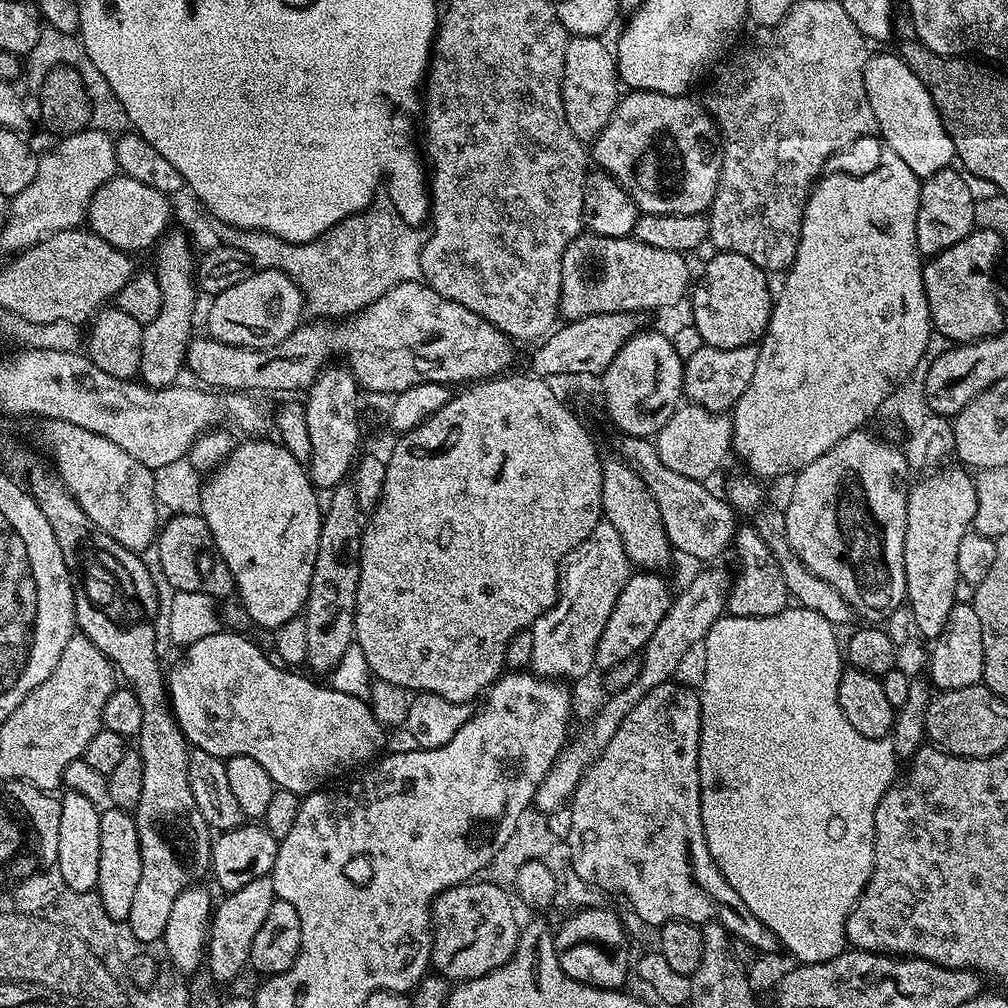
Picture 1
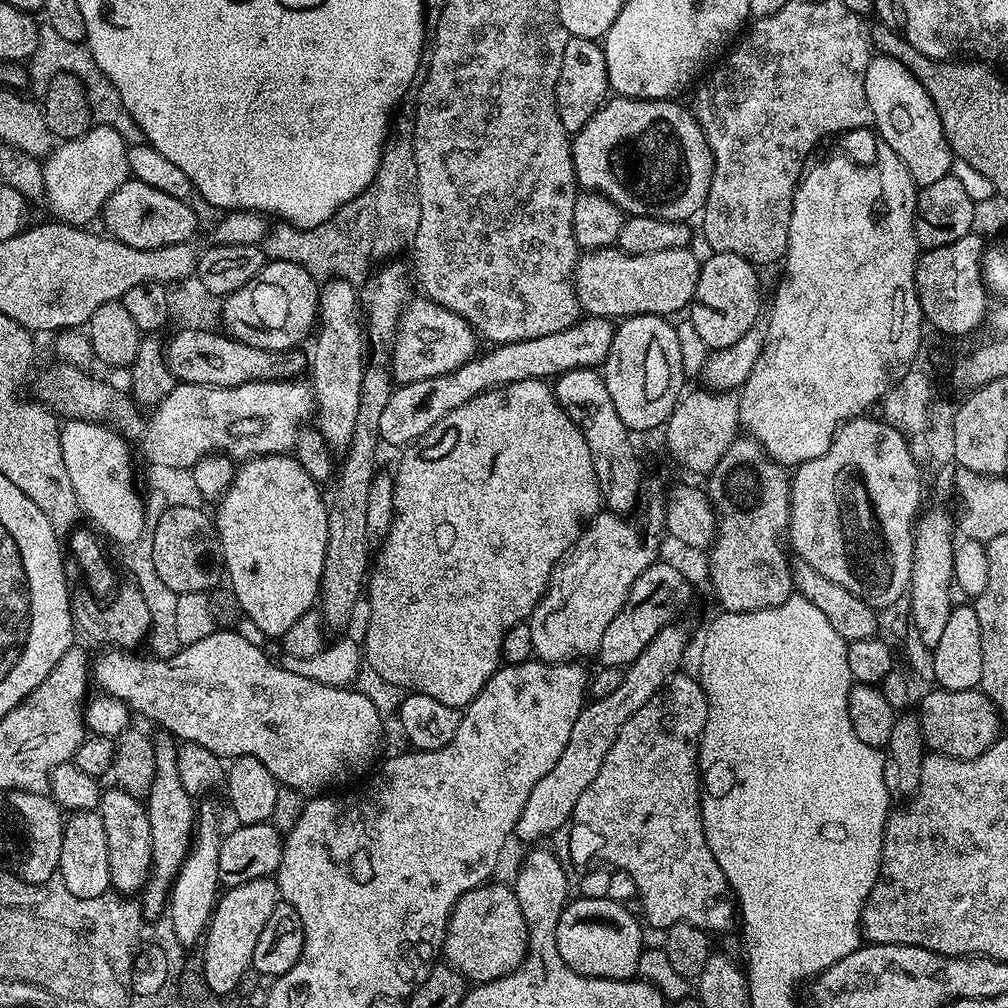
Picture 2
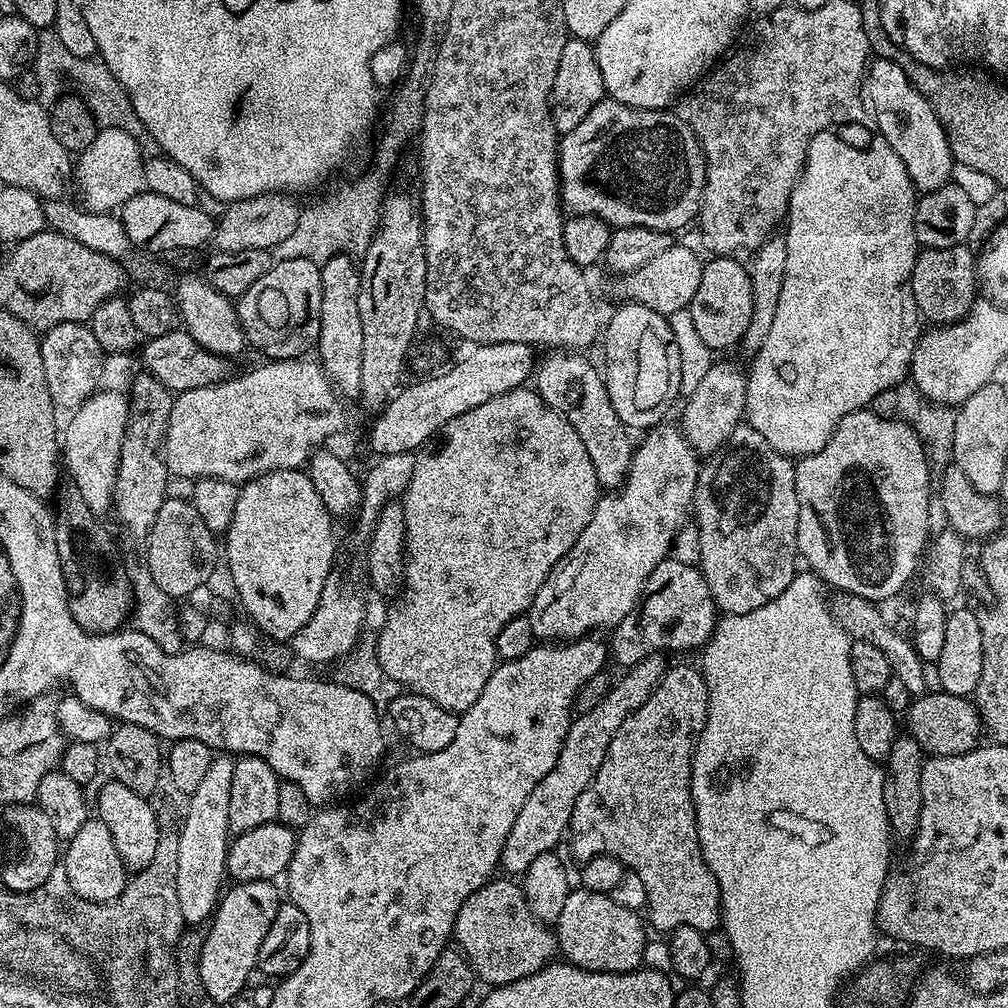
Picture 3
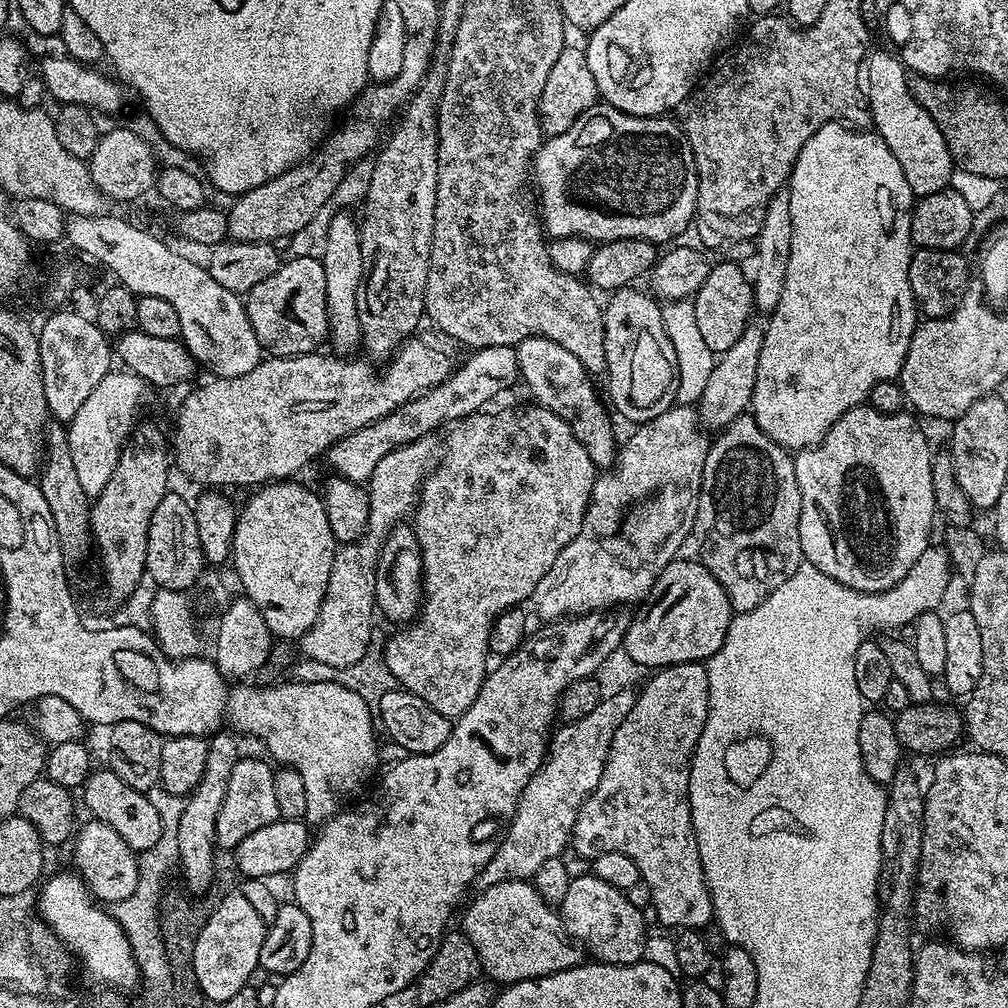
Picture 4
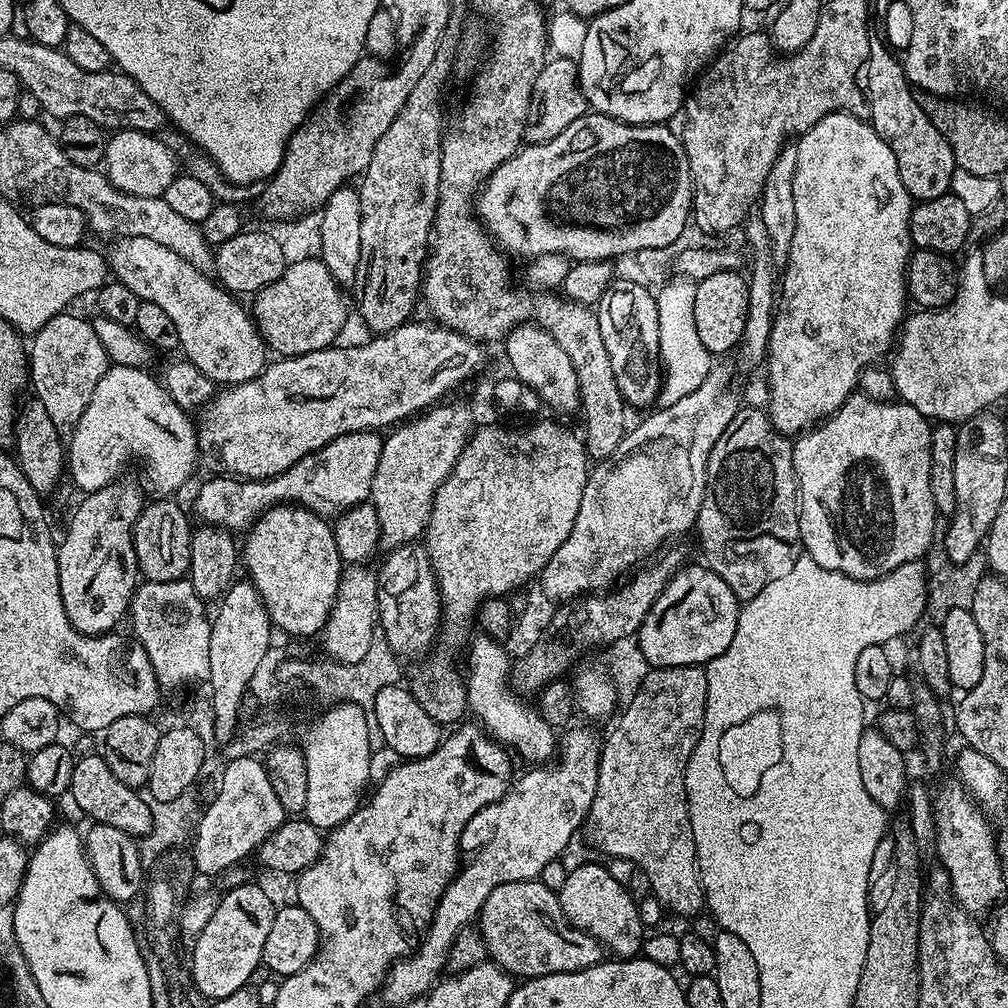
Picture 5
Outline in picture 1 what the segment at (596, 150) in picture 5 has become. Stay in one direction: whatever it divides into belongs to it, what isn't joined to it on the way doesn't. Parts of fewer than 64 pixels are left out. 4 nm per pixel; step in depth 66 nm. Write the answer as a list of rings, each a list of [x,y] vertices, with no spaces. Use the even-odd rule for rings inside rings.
[[[628,90],[621,95],[620,101],[616,104],[614,114],[610,118],[610,122],[606,122],[606,126],[596,135],[595,140],[590,144],[590,160],[593,165],[601,172],[607,172],[613,176],[623,188],[628,191],[628,196],[633,200],[637,209],[641,213],[649,212],[650,214],[704,214],[711,209],[712,199],[718,190],[718,182],[722,174],[722,166],[724,165],[724,149],[722,147],[722,137],[719,127],[708,109],[704,107],[699,99],[691,100],[691,95],[671,96],[670,94],[662,94],[661,92],[641,92],[639,90]]]

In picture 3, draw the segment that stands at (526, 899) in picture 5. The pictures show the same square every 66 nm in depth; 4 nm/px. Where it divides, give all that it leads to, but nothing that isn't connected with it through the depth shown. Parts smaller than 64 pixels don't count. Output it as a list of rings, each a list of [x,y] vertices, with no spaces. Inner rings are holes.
[[[493,878],[483,884],[458,910],[454,940],[464,957],[470,962],[470,966],[476,971],[477,981],[488,983],[488,986],[499,986],[518,982],[538,970],[542,970],[548,964],[553,963],[558,956],[556,933],[543,920],[539,920],[530,910],[530,906],[524,897],[524,889],[515,879]]]

